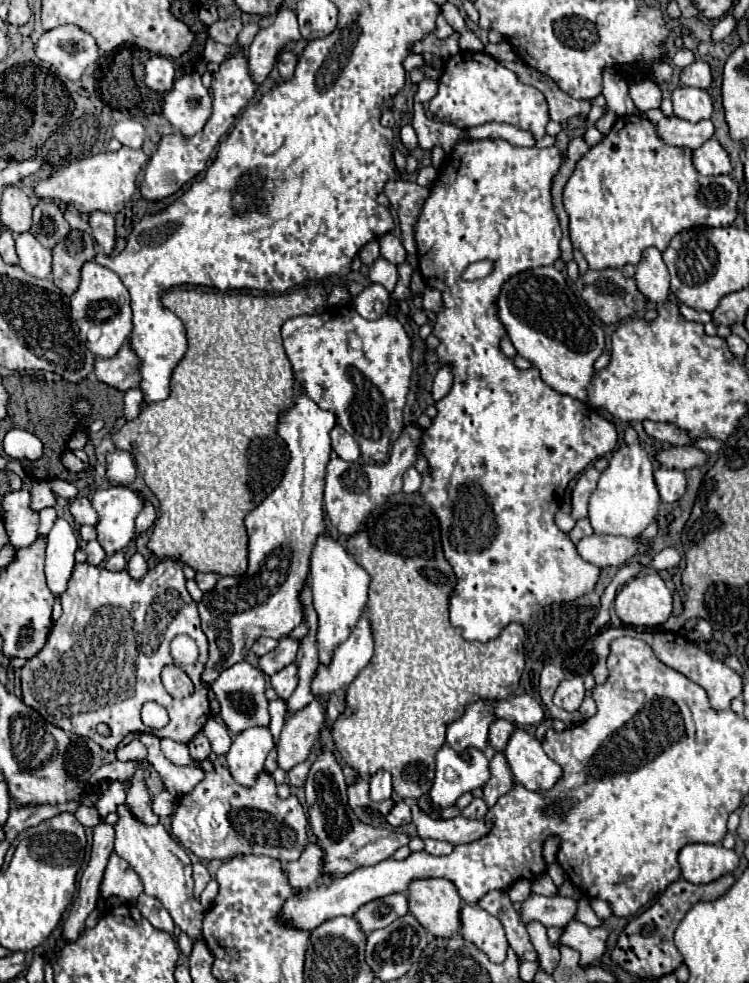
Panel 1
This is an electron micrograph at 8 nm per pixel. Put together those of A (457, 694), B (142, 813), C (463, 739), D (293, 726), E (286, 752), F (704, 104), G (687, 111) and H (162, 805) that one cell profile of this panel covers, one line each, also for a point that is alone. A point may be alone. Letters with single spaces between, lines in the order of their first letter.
A
B
C
D E
F G
H

